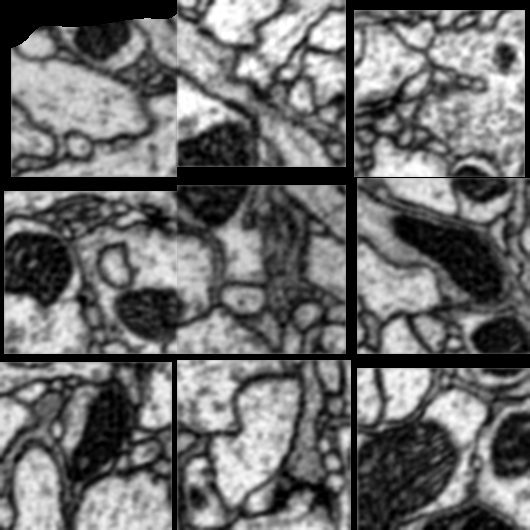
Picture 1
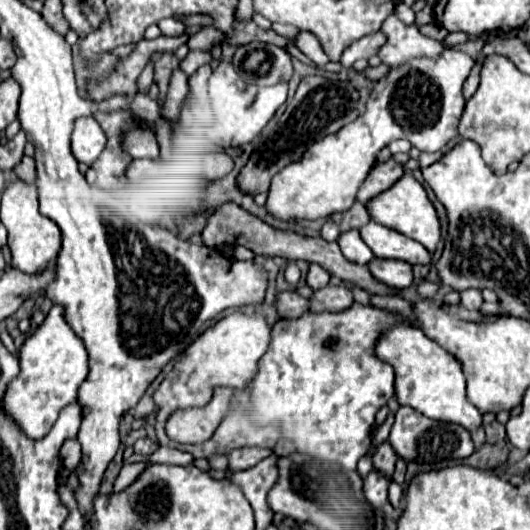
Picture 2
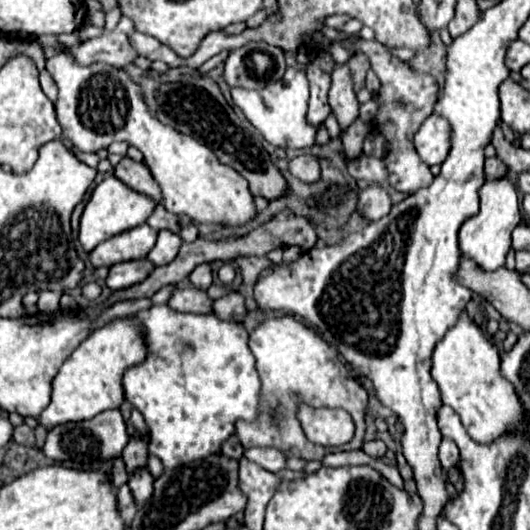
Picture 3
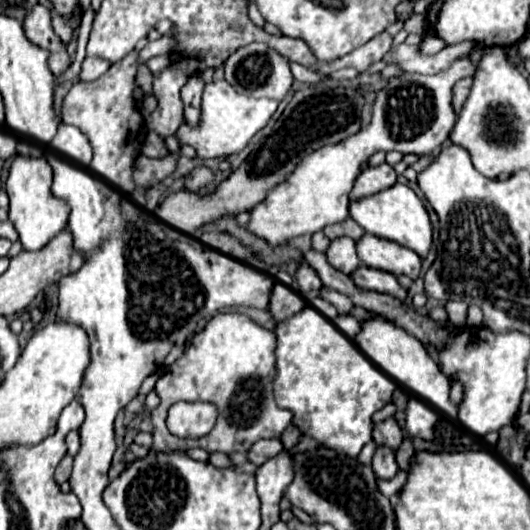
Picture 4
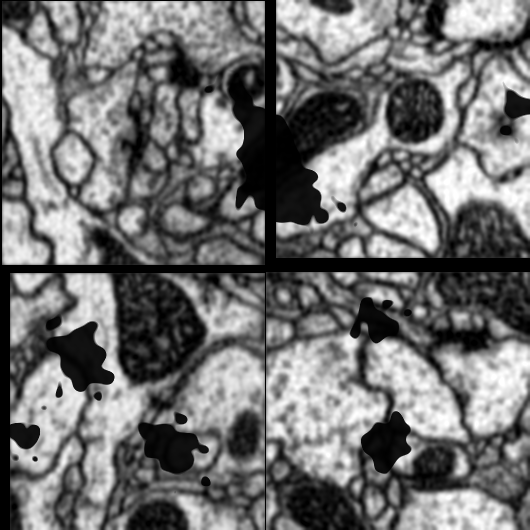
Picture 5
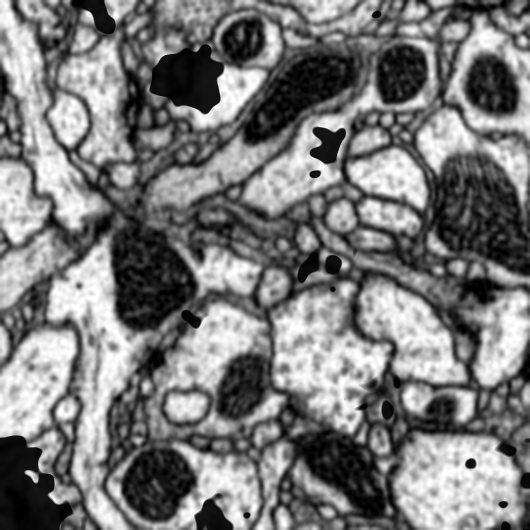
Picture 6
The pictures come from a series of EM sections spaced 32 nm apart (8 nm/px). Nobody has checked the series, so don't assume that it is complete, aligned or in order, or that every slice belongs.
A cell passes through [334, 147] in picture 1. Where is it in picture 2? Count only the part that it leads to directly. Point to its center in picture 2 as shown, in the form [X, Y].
[216, 166]

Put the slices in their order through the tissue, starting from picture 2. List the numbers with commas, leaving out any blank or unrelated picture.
2, 3, 5, 4, 6, 1

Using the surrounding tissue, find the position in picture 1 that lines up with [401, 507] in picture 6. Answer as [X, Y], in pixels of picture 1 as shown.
[87, 496]

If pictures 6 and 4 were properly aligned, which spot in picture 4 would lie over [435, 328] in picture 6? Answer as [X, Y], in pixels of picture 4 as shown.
[428, 373]

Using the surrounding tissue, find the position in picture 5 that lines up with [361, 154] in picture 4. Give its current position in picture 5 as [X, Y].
[368, 153]

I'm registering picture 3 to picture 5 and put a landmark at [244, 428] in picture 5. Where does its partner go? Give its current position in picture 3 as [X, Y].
[276, 403]

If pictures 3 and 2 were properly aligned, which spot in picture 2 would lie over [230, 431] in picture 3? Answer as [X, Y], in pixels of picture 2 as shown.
[287, 430]

